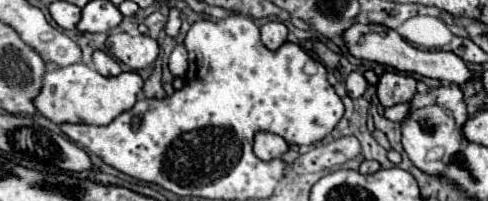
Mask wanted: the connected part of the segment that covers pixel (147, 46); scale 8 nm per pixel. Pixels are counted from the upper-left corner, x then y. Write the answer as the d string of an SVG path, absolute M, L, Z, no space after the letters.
M112 32L106 38L106 48L128 68L140 70L158 58L158 44L150 36L130 36L126 32Z

